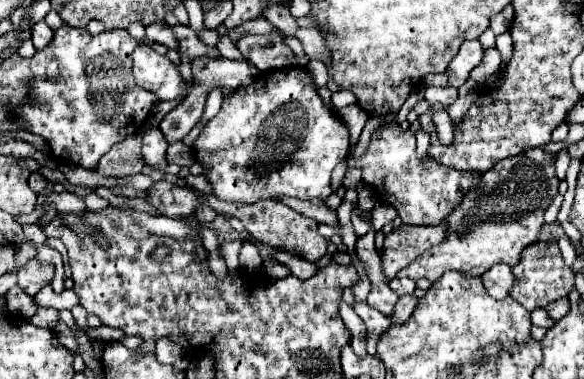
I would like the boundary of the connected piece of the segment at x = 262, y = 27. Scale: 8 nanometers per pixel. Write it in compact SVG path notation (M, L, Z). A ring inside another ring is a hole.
M258 17L258 19L242 23L236 29L230 29L228 35L230 35L230 39L236 39L236 37L250 35L250 33L254 33L254 35L268 35L268 33L274 33L274 31L276 31L276 27L270 25L270 21L266 21L264 17Z

